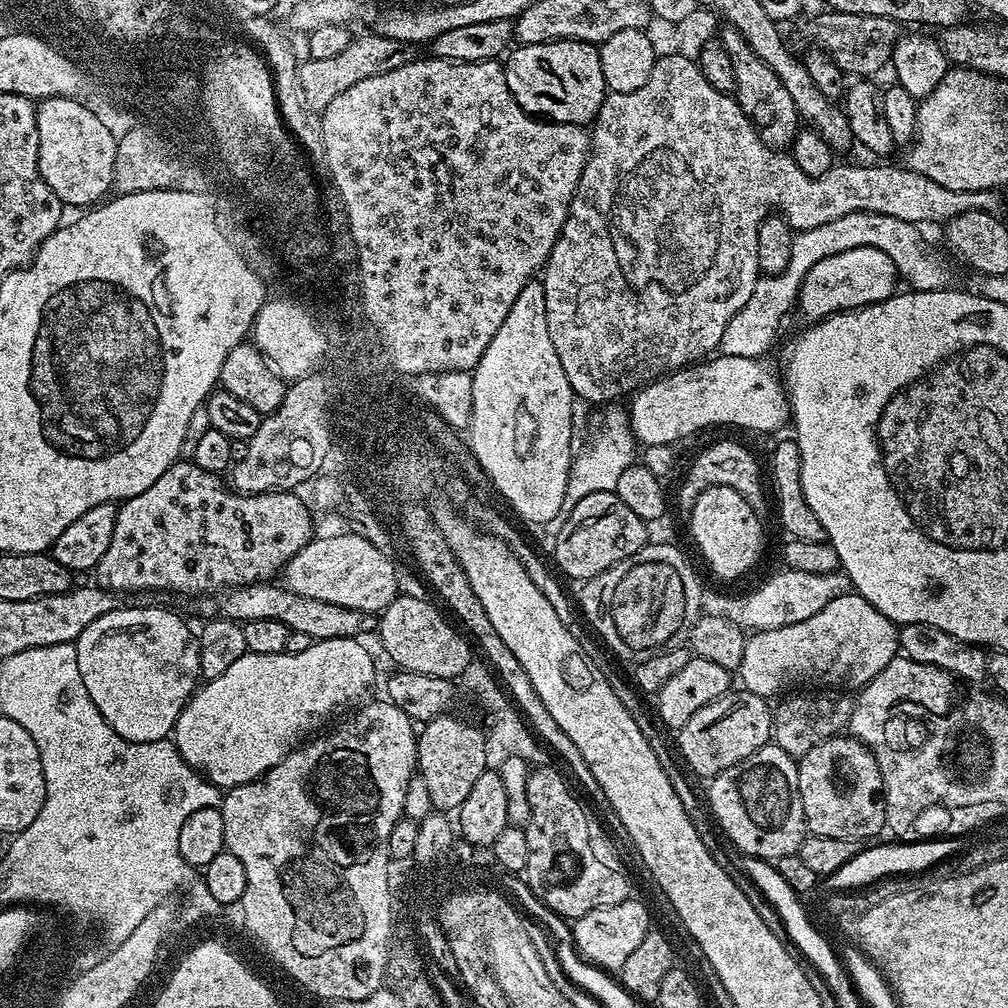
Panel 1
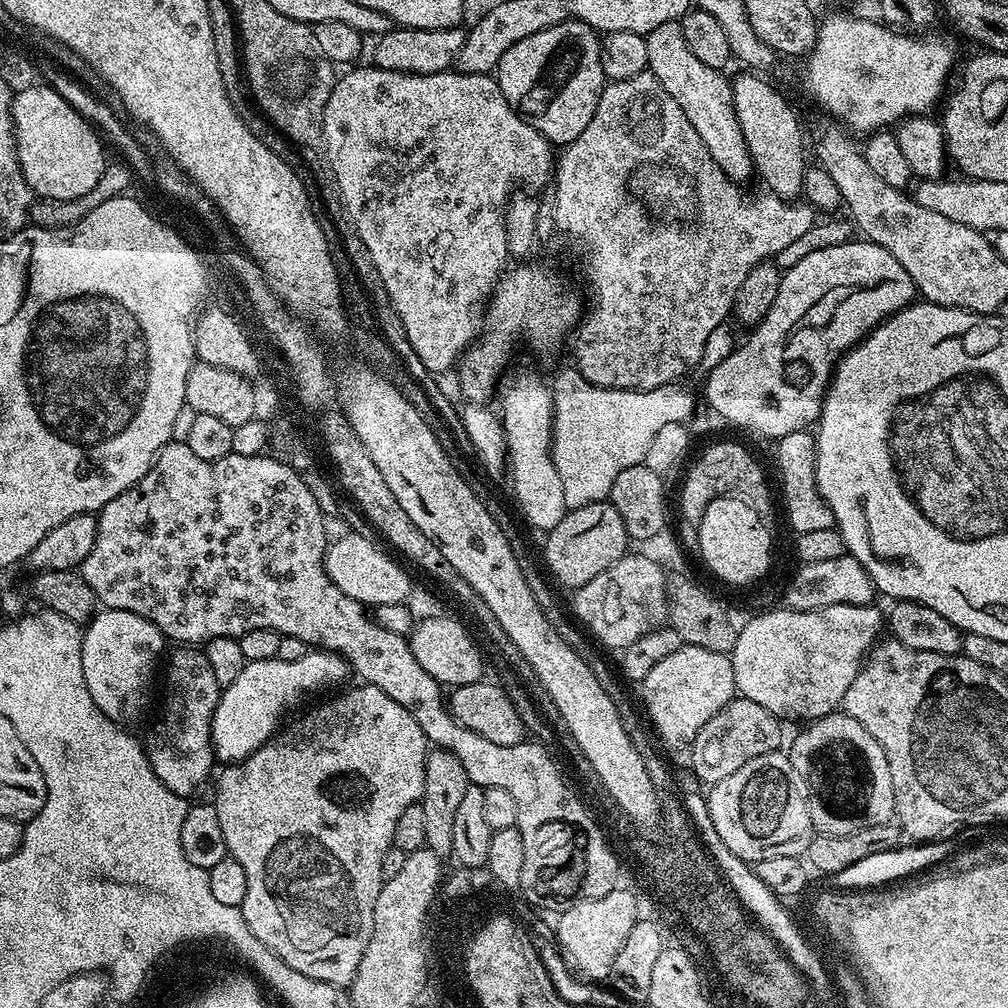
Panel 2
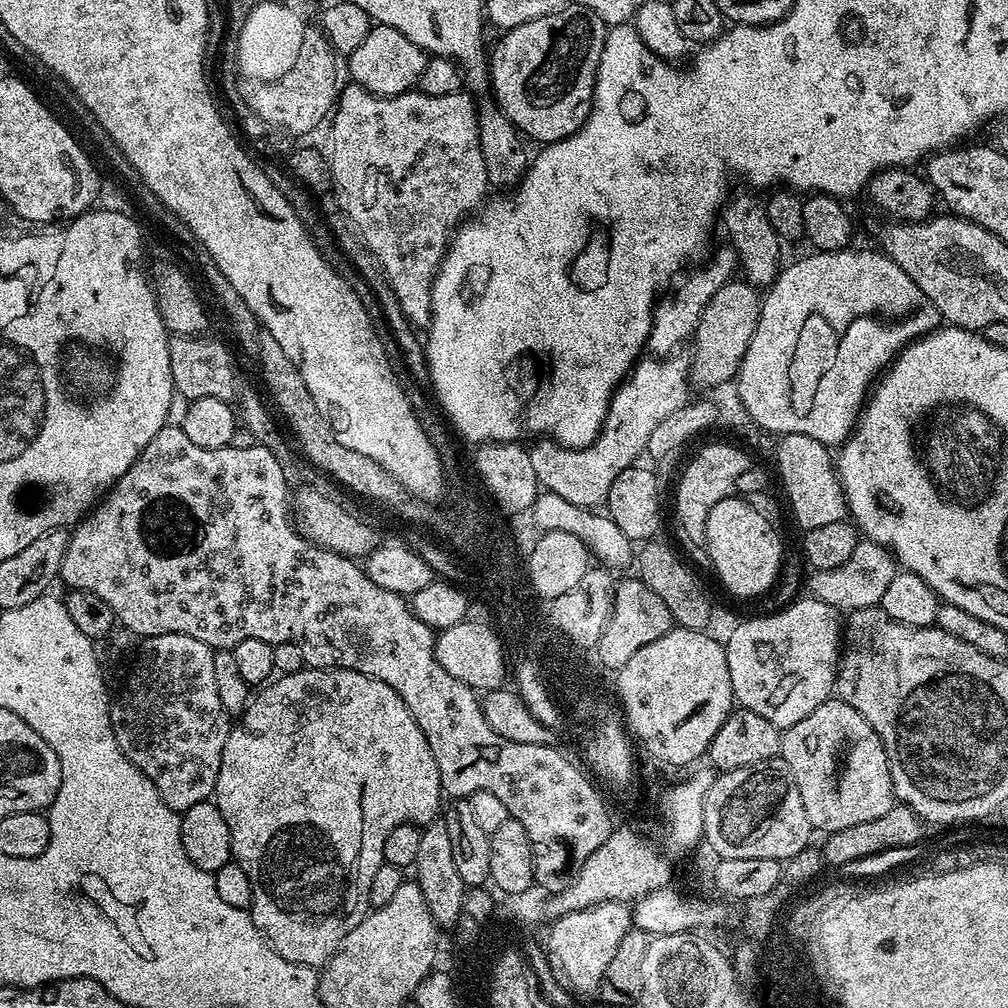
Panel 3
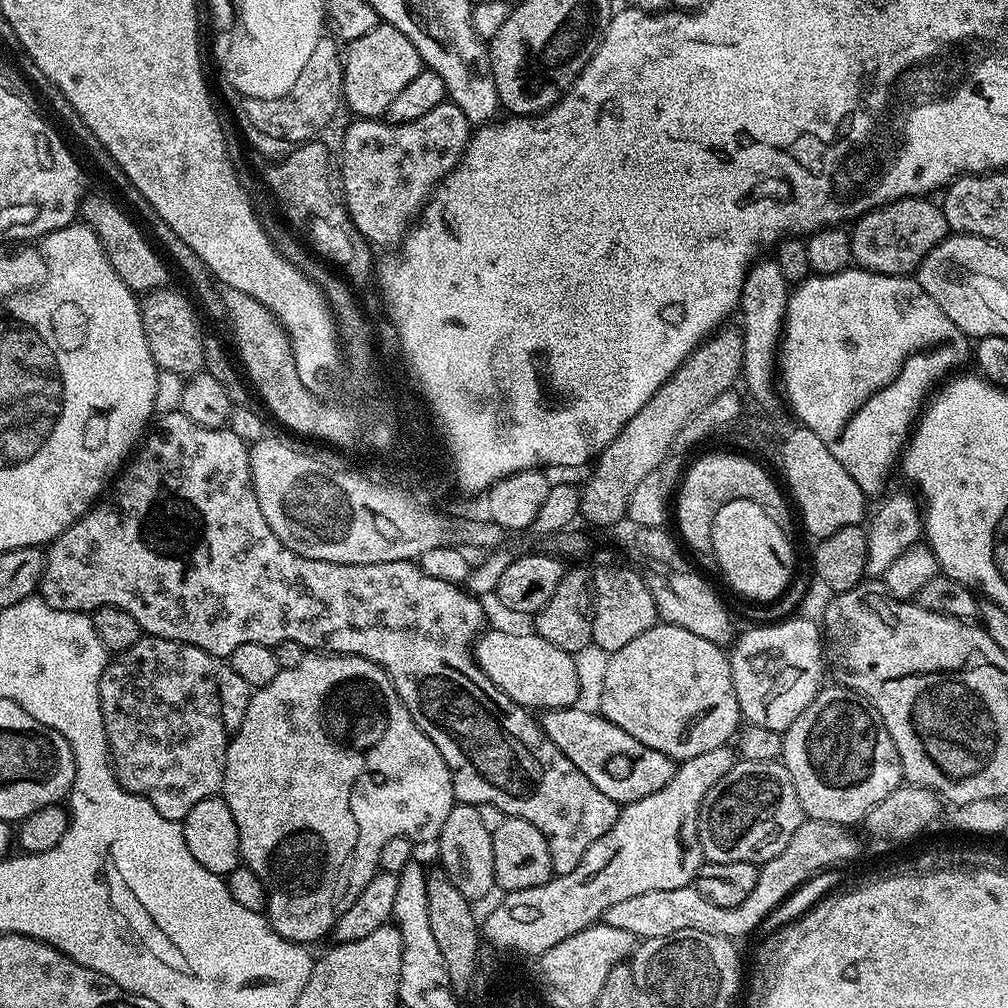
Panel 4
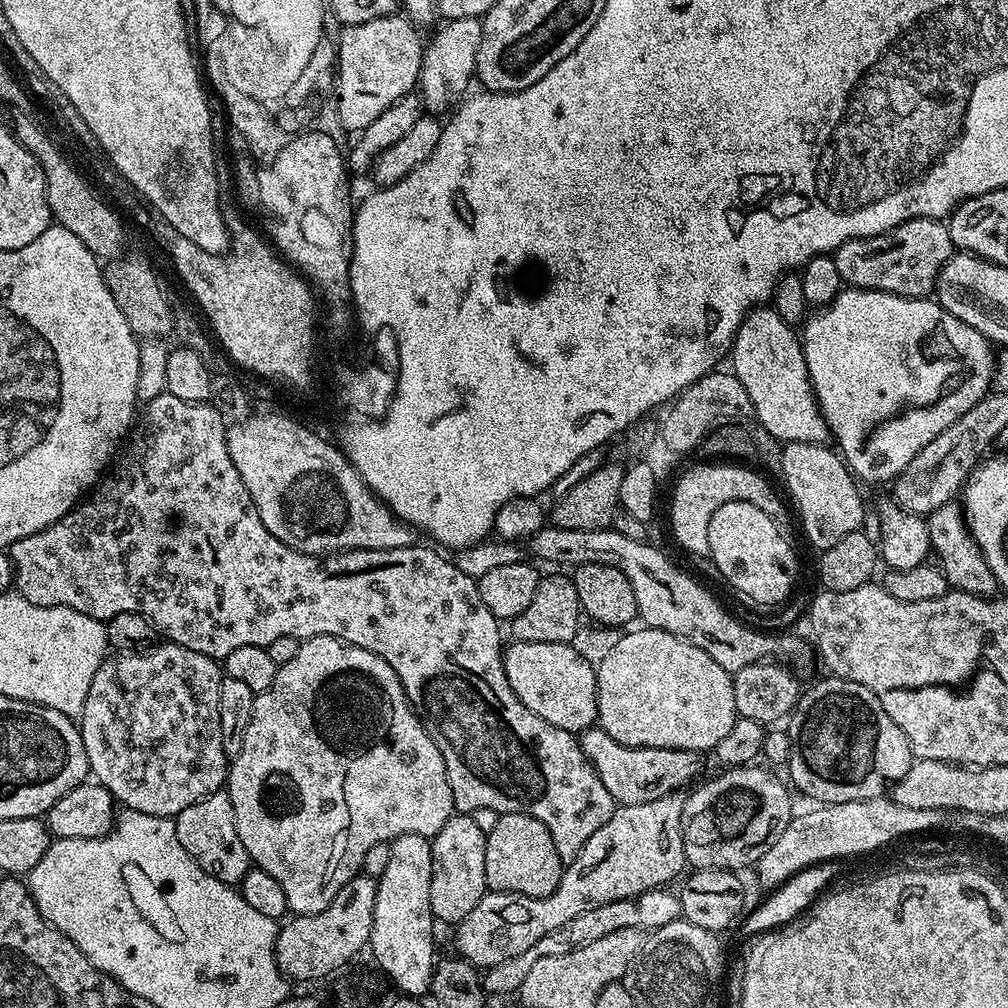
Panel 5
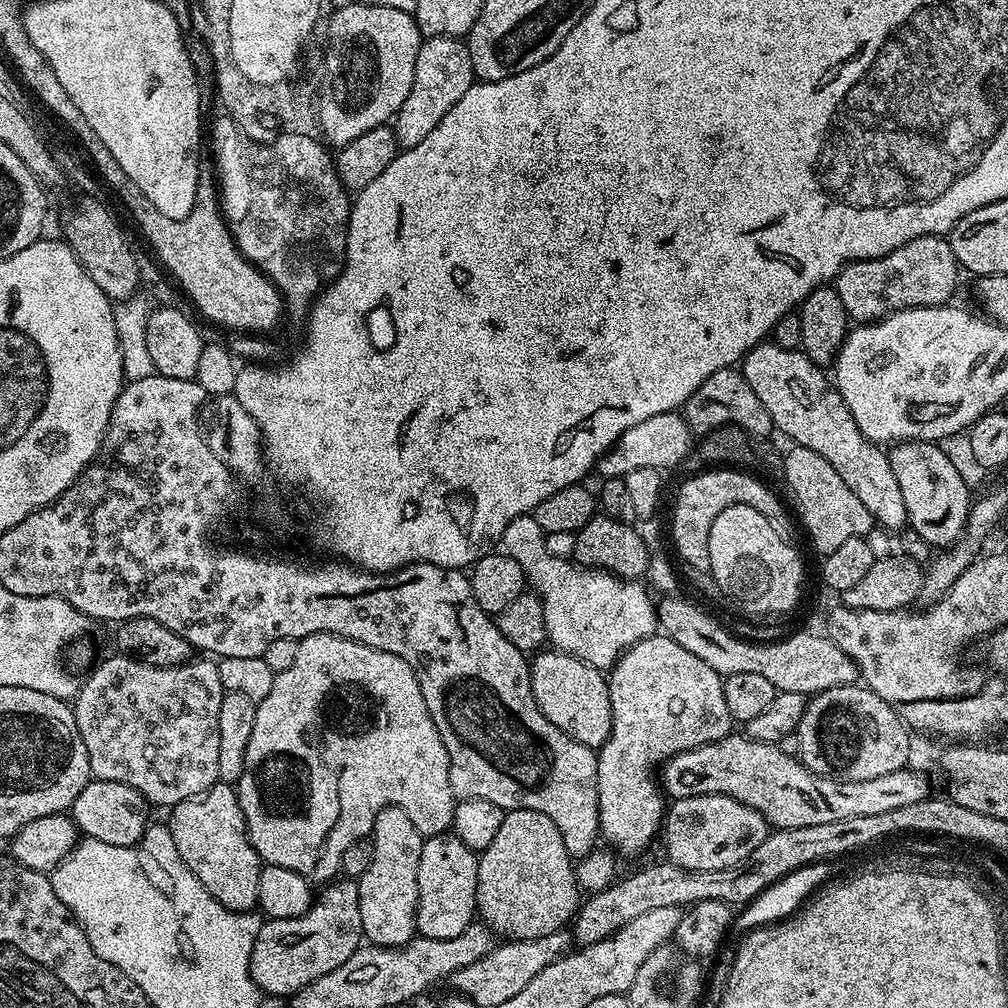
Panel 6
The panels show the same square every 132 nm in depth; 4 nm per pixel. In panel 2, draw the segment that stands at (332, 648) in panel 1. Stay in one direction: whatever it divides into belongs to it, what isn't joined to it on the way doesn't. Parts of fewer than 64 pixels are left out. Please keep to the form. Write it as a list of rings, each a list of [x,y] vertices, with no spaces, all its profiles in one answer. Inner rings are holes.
[[[309,650],[306,658],[295,662],[263,660],[247,662],[242,674],[230,682],[220,693],[220,701],[212,719],[212,750],[217,761],[235,762],[244,760],[254,750],[258,750],[276,735],[281,727],[280,719],[295,704],[303,702],[307,696],[332,688],[350,676],[346,661],[323,650]],[[280,724],[280,725],[279,725]],[[224,760],[224,761],[223,761]]]

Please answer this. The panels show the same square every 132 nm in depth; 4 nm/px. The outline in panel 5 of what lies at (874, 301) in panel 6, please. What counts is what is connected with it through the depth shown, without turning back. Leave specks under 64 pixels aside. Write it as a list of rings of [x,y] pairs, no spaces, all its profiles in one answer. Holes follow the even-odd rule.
[[[914,218],[877,236],[847,240],[836,249],[834,259],[841,281],[849,288],[877,288],[895,296],[928,298],[936,279],[954,254],[954,245],[944,220]]]

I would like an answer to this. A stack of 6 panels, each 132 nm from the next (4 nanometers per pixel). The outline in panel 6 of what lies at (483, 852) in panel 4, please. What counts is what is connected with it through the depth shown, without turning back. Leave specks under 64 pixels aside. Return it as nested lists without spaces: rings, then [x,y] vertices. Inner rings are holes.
[[[451,831],[440,832],[436,836],[427,837],[422,846],[422,858],[418,858],[418,902],[416,903],[416,930],[419,935],[426,938],[458,938],[458,934],[462,934],[462,930],[466,930],[466,926],[470,926],[474,922],[476,911],[476,883],[478,882],[478,856],[472,851],[470,846],[466,846],[466,842],[462,842],[462,838],[458,838]]]

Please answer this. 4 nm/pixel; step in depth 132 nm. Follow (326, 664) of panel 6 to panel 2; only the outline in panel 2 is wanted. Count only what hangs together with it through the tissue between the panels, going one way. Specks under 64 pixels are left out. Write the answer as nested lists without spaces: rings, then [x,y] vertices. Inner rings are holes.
[[[361,683],[360,688],[352,688],[325,704],[309,710],[300,716],[288,729],[277,731],[272,739],[266,741],[261,748],[254,750],[244,760],[227,765],[228,768],[216,780],[216,797],[214,803],[218,814],[218,823],[222,825],[222,834],[226,838],[228,855],[240,863],[246,870],[246,898],[240,903],[240,913],[246,918],[246,926],[265,944],[271,952],[278,954],[286,966],[294,966],[298,974],[306,974],[306,978],[321,980],[337,986],[351,985],[356,976],[358,966],[362,962],[362,954],[366,954],[366,946],[370,946],[370,938],[374,930],[374,902],[378,902],[378,890],[384,883],[382,874],[382,858],[386,850],[392,847],[394,825],[406,810],[406,806],[419,804],[424,797],[426,782],[426,762],[430,745],[422,734],[422,726],[414,722],[414,718],[390,694],[382,694],[372,684]]]

